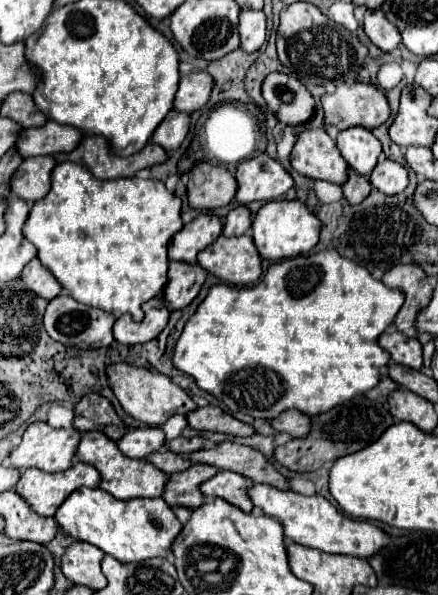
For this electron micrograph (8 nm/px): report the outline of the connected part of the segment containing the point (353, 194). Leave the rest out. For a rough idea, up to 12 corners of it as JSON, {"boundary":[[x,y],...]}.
{"boundary":[[348,171],[342,185],[350,203],[360,203],[372,191],[368,175]]}

